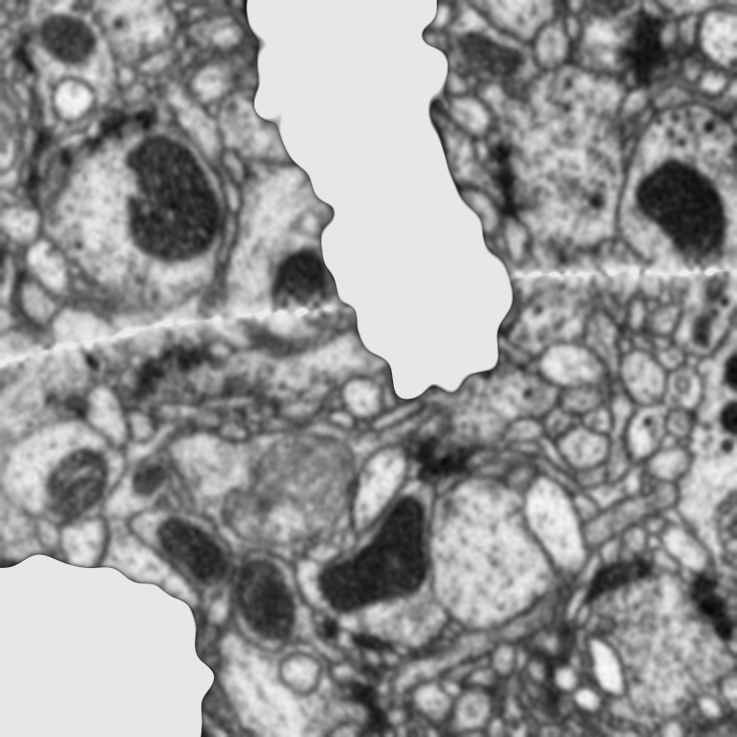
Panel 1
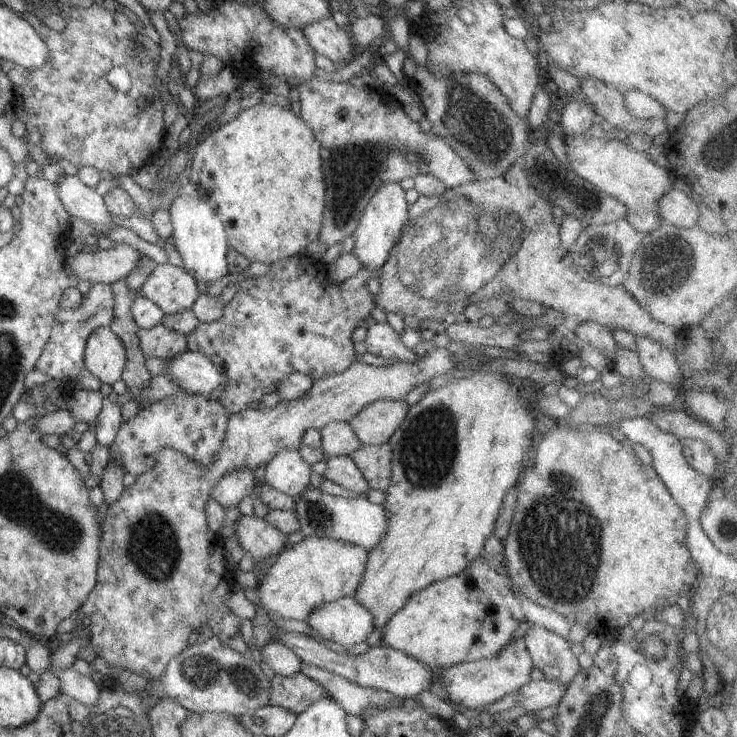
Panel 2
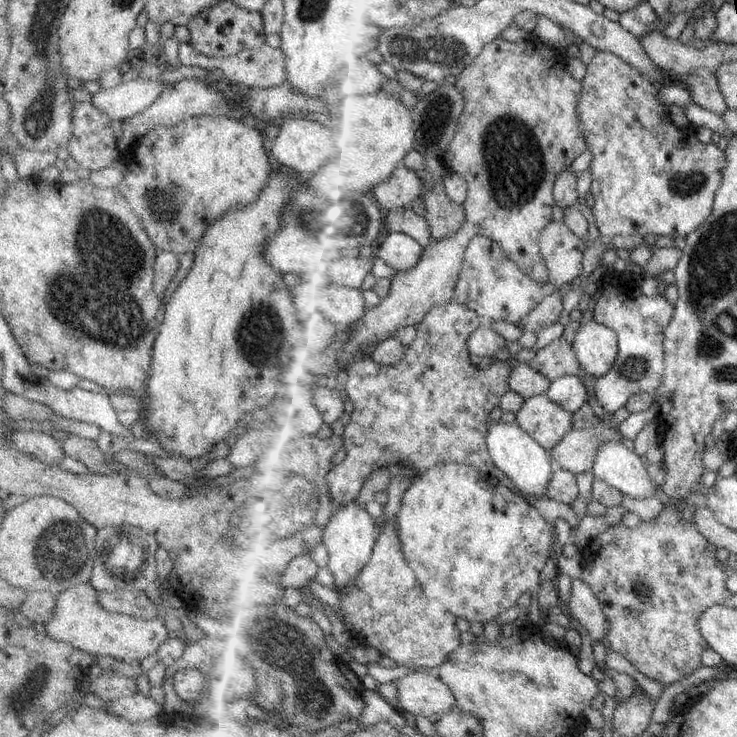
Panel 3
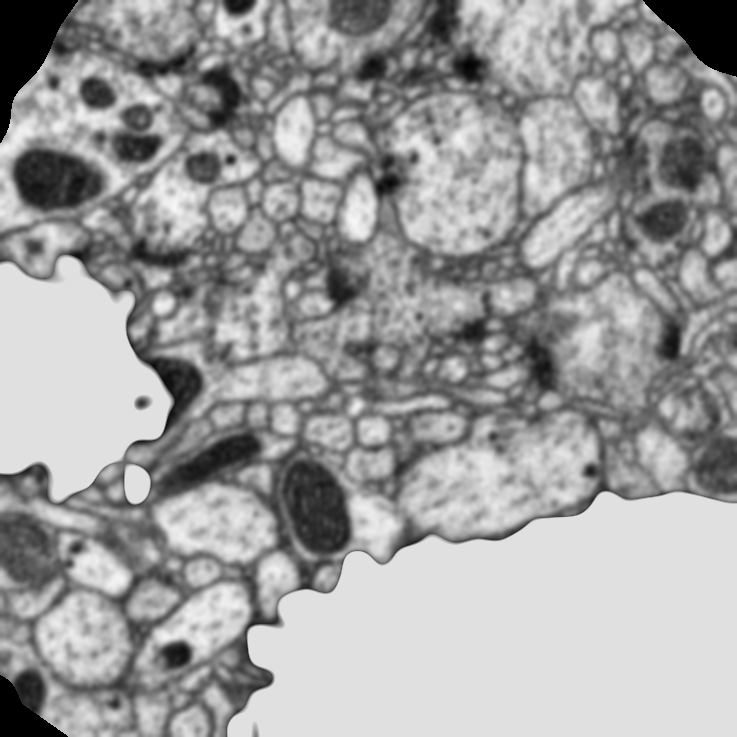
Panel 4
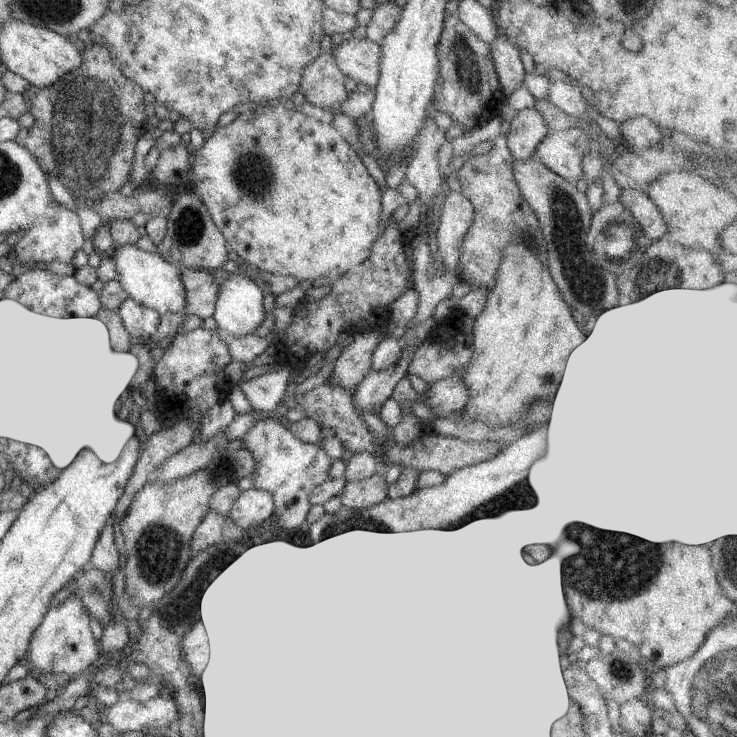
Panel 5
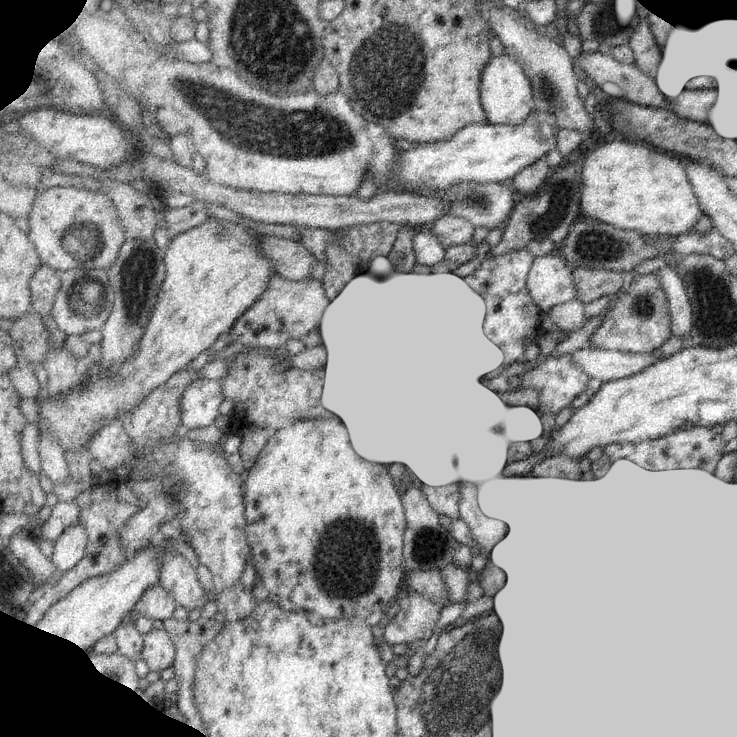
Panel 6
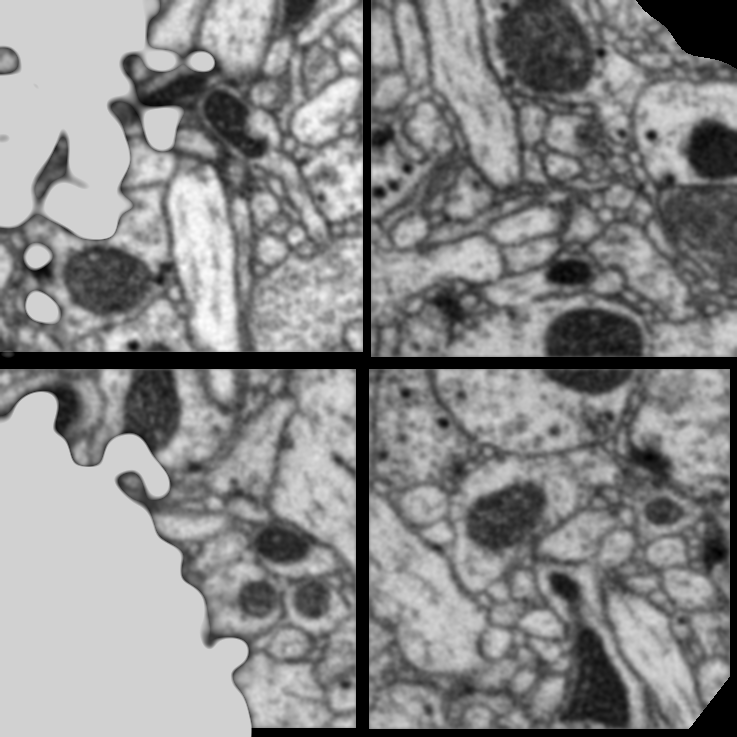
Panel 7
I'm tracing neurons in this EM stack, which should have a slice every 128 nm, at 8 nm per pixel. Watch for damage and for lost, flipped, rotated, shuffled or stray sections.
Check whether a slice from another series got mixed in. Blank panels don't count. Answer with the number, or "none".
none

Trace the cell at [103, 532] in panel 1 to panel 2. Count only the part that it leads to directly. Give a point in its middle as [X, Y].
[677, 207]

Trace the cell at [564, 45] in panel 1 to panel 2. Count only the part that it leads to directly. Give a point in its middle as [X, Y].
[165, 716]

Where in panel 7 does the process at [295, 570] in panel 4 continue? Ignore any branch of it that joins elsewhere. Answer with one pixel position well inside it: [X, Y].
[140, 161]

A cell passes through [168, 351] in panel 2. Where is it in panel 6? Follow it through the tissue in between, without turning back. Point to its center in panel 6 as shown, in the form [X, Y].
[700, 386]

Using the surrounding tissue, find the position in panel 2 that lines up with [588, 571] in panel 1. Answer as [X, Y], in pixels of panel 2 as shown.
[161, 162]

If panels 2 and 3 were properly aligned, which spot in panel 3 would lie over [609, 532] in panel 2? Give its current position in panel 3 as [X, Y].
[66, 281]

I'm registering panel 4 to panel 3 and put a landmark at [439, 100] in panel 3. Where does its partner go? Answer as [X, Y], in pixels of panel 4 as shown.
[159, 496]

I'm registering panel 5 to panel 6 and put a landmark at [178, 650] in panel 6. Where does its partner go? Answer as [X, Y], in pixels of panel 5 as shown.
[335, 4]

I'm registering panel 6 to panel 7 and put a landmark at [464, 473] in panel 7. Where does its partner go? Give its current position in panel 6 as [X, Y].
[222, 442]

